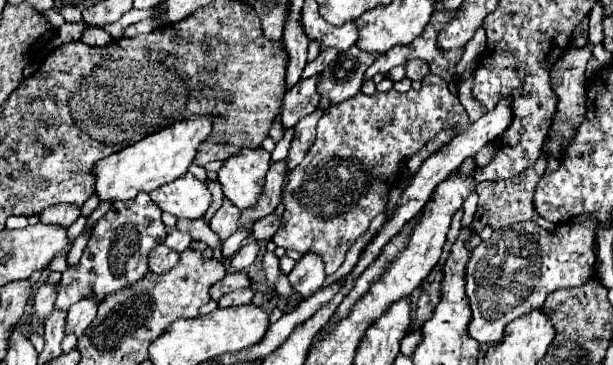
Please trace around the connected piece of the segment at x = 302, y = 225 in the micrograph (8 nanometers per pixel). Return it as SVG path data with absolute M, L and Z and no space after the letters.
M427 75L419 91L397 93L395 89L385 93L357 93L349 101L329 105L319 119L317 139L307 151L301 165L293 171L287 171L287 185L283 189L283 205L285 213L281 217L281 227L273 235L273 243L277 247L295 249L301 253L317 253L325 263L325 273L333 275L345 261L345 253L349 247L367 233L369 223L377 213L385 209L389 199L389 189L397 175L401 173L405 161L417 155L429 141L433 141L441 131L457 129L463 133L469 129L469 117L459 99L449 91L447 81L437 75Z

